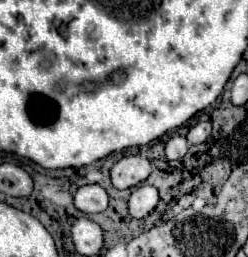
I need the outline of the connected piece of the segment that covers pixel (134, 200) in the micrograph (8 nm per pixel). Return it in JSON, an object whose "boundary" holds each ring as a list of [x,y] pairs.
{"boundary":[[[139,184],[129,198],[129,214],[133,218],[145,218],[159,204],[159,192],[155,186]]]}

